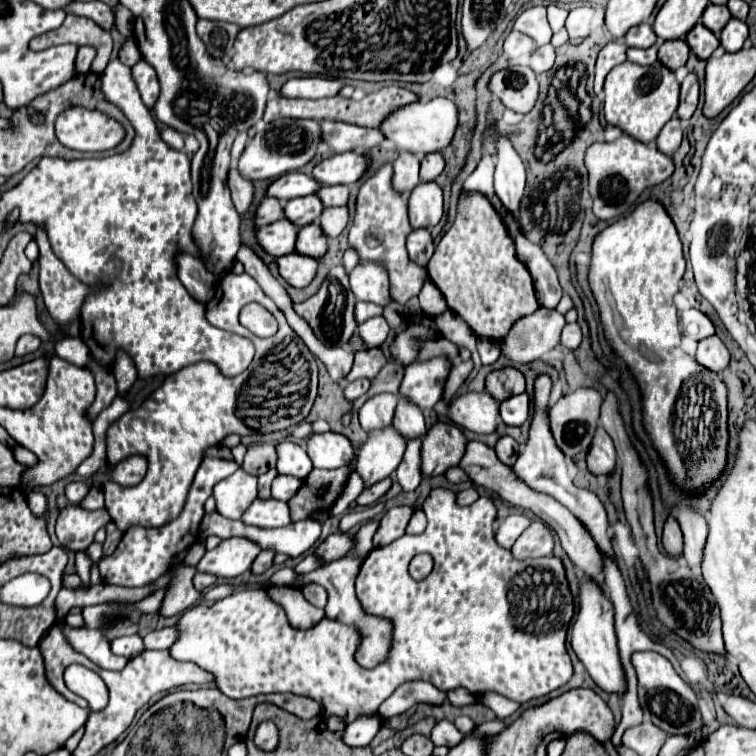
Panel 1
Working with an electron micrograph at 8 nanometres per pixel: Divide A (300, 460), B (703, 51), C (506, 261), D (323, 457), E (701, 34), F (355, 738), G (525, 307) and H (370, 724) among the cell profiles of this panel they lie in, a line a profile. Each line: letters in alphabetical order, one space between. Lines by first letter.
A
B E
C G
D
F H

